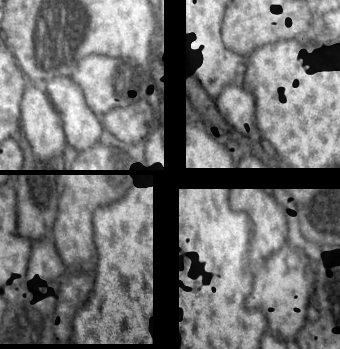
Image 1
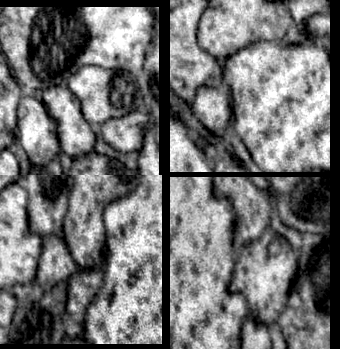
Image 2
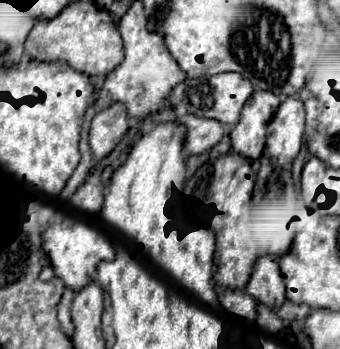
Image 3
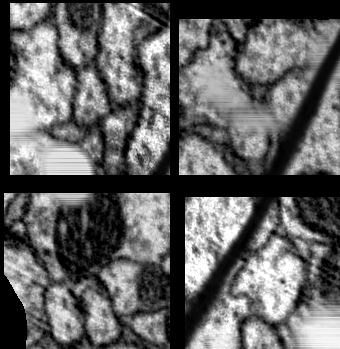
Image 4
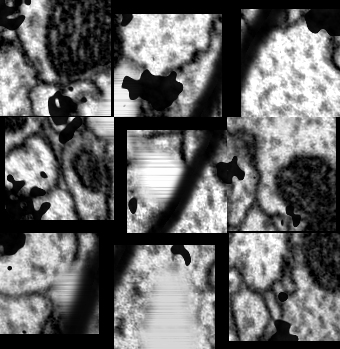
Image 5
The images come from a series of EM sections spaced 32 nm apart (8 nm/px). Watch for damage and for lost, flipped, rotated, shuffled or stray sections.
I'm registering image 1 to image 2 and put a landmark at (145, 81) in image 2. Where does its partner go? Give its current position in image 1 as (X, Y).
(150, 70)

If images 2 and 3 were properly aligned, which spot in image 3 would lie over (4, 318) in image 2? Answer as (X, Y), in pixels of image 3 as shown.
(319, 339)

